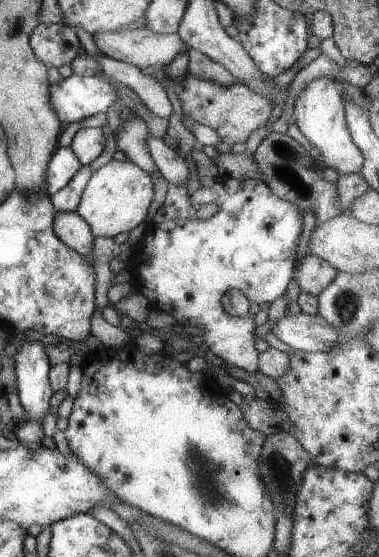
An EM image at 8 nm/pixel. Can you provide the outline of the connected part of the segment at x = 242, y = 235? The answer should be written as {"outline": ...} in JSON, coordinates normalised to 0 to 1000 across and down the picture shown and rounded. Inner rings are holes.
{"outline":[[[578,316],[559,336],[536,334],[515,343],[504,361],[512,366],[573,363],[580,379],[549,395],[438,393],[425,400],[391,400],[375,433],[351,445],[348,467],[332,474],[354,490],[346,510],[354,521],[388,535],[401,560],[438,560],[462,569],[472,582],[538,592],[536,616],[588,650],[652,668],[678,668],[683,634],[670,621],[675,585],[665,576],[668,567],[654,562],[641,571],[609,569],[588,555],[583,535],[599,521],[620,517],[639,522],[660,542],[681,548],[697,544],[707,551],[755,528],[786,469],[802,382],[778,366],[720,348],[691,323],[636,325],[602,316]]]}

